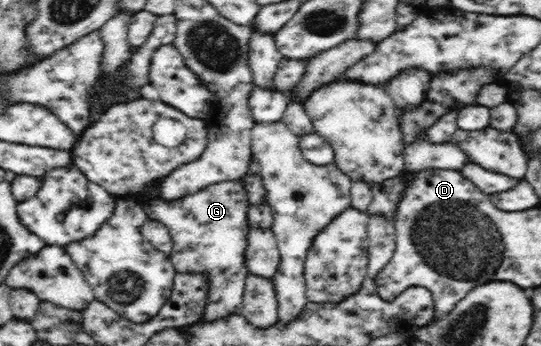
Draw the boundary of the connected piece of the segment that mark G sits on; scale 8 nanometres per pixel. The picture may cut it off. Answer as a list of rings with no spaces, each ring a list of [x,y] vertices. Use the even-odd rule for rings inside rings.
[[[224,181],[203,187],[200,192],[182,196],[174,201],[150,198],[145,212],[152,220],[169,228],[172,250],[169,260],[180,274],[206,272],[210,288],[208,302],[201,322],[214,322],[234,315],[242,306],[245,280],[249,275],[244,252],[247,246],[249,206],[248,191],[242,181]]]

